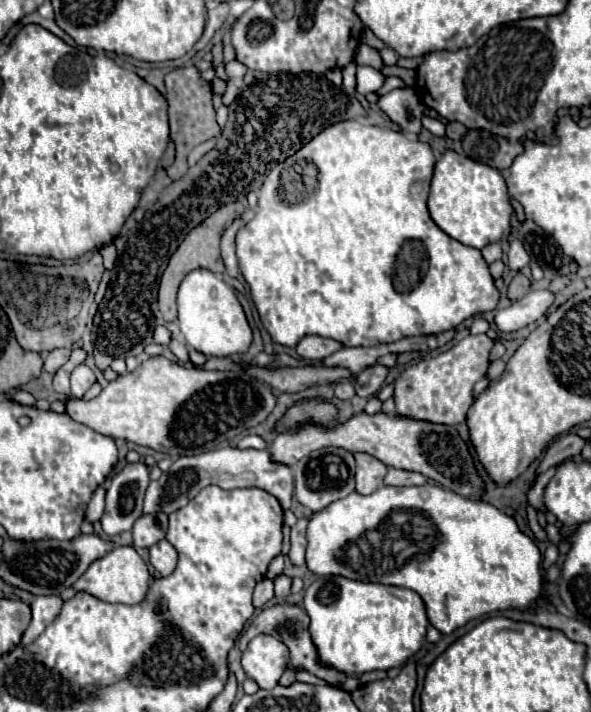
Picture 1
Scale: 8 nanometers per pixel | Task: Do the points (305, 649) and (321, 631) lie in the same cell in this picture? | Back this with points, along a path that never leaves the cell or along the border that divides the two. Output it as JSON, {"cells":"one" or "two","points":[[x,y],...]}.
{"cells":"two","points":[[300,603],[308,612],[310,618],[309,630],[317,647],[317,652],[319,652],[321,662],[340,670]]}

